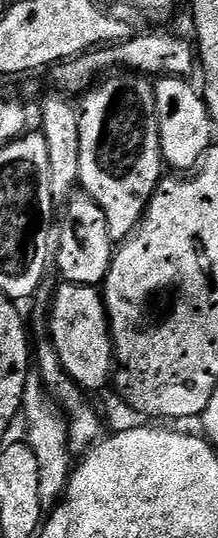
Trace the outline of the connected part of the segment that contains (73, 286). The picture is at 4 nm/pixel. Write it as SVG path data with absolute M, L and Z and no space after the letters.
M63 282L60 290L53 294L51 309L51 334L49 341L55 345L57 356L61 360L63 370L84 391L99 390L106 382L113 378L115 361L115 347L111 345L111 324L107 320L107 306L103 302L103 295L94 286L82 286L76 282Z

